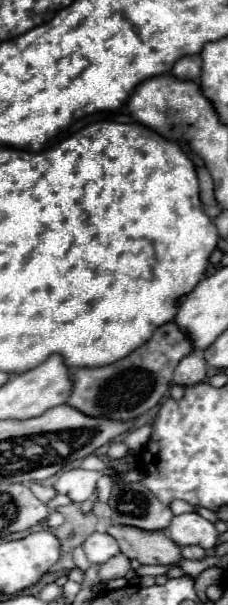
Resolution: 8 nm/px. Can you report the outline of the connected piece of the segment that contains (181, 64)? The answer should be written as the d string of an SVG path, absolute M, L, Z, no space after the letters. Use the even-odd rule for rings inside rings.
M199 55L179 59L179 61L173 65L171 73L173 73L177 79L197 81L197 79L199 79L199 75L201 75L201 61L199 61Z

